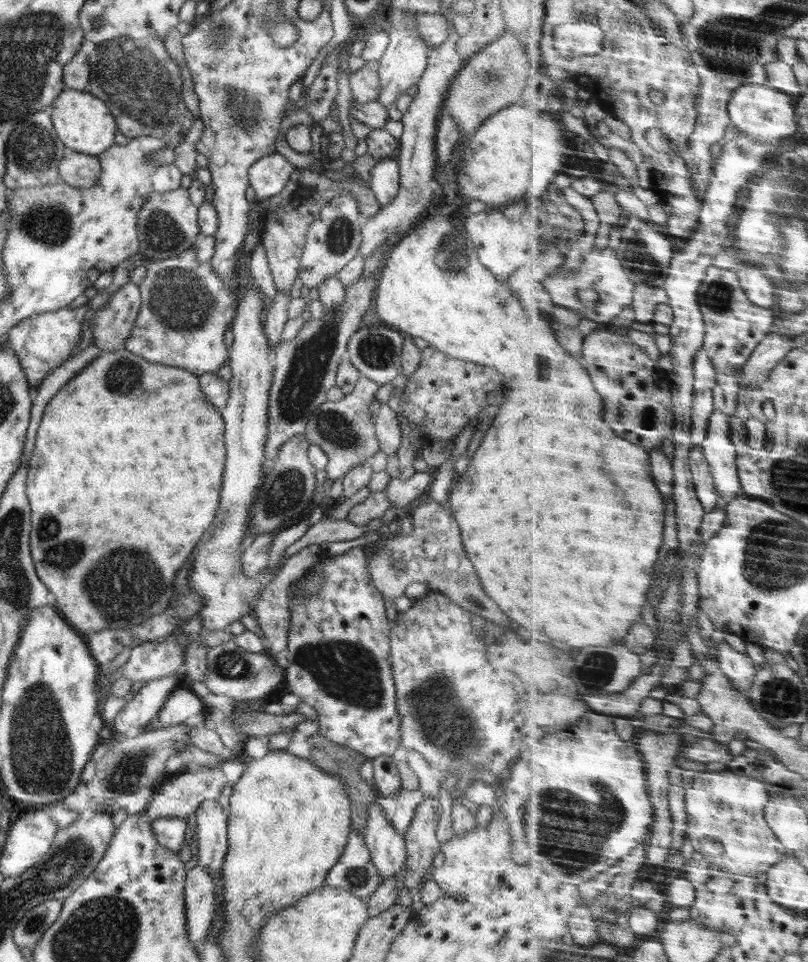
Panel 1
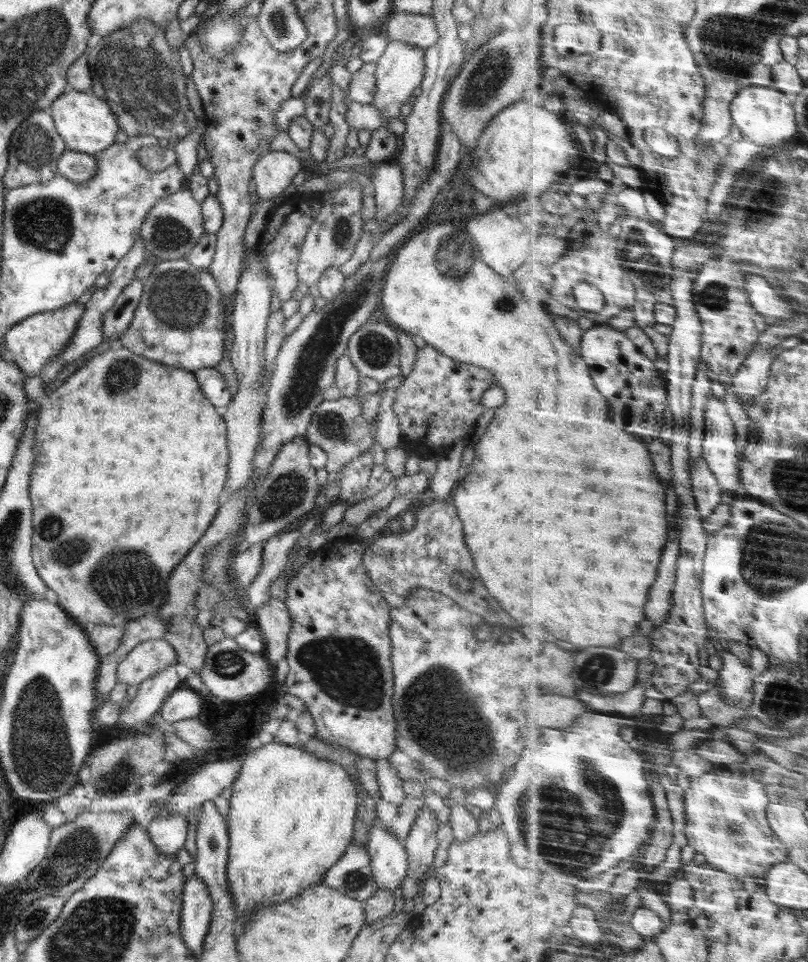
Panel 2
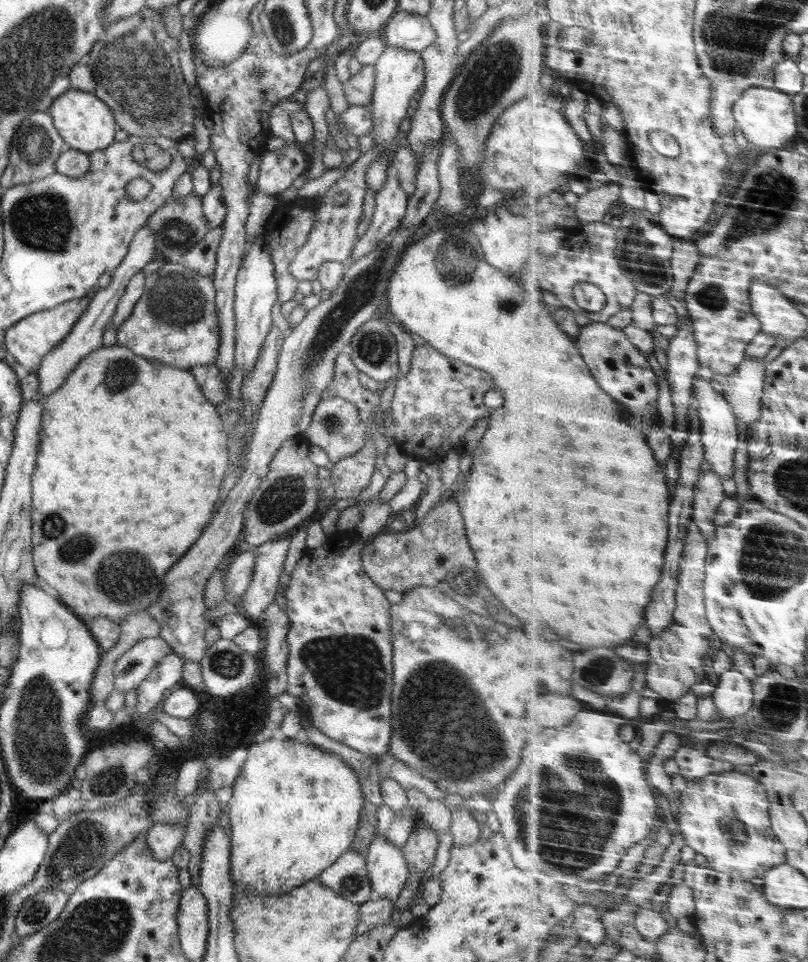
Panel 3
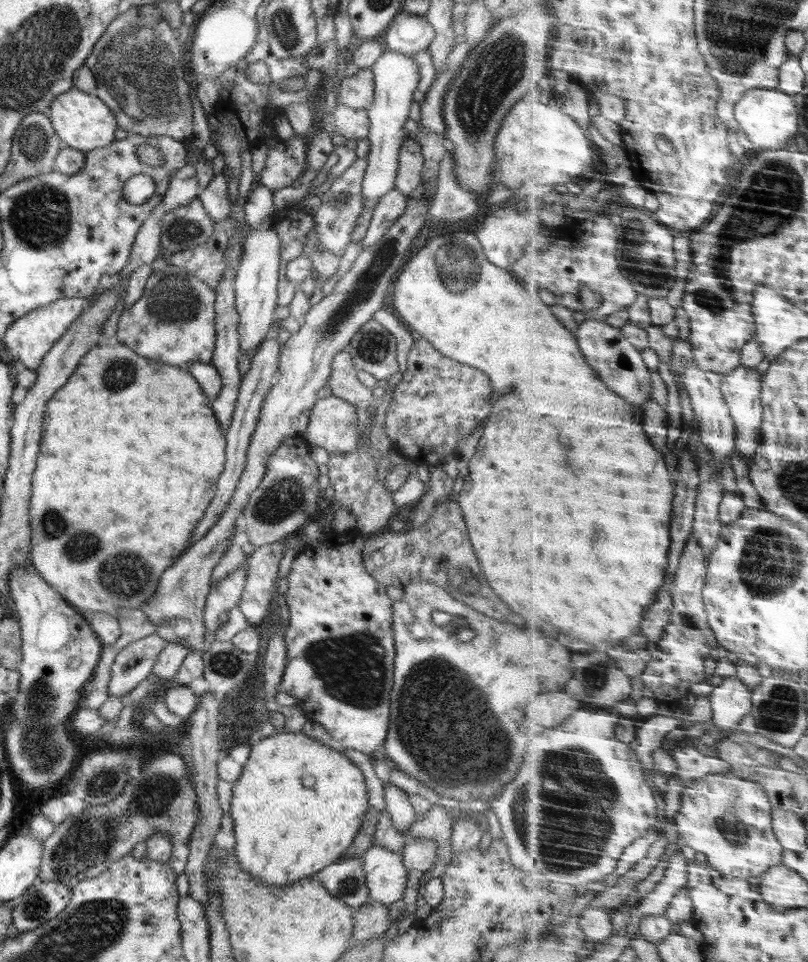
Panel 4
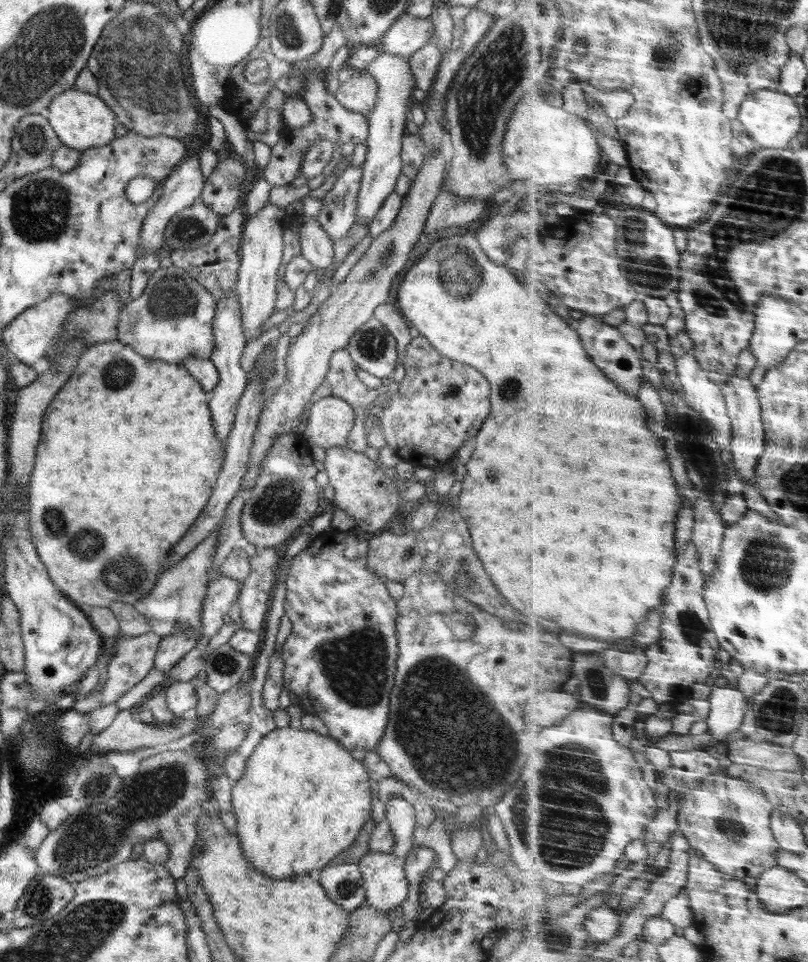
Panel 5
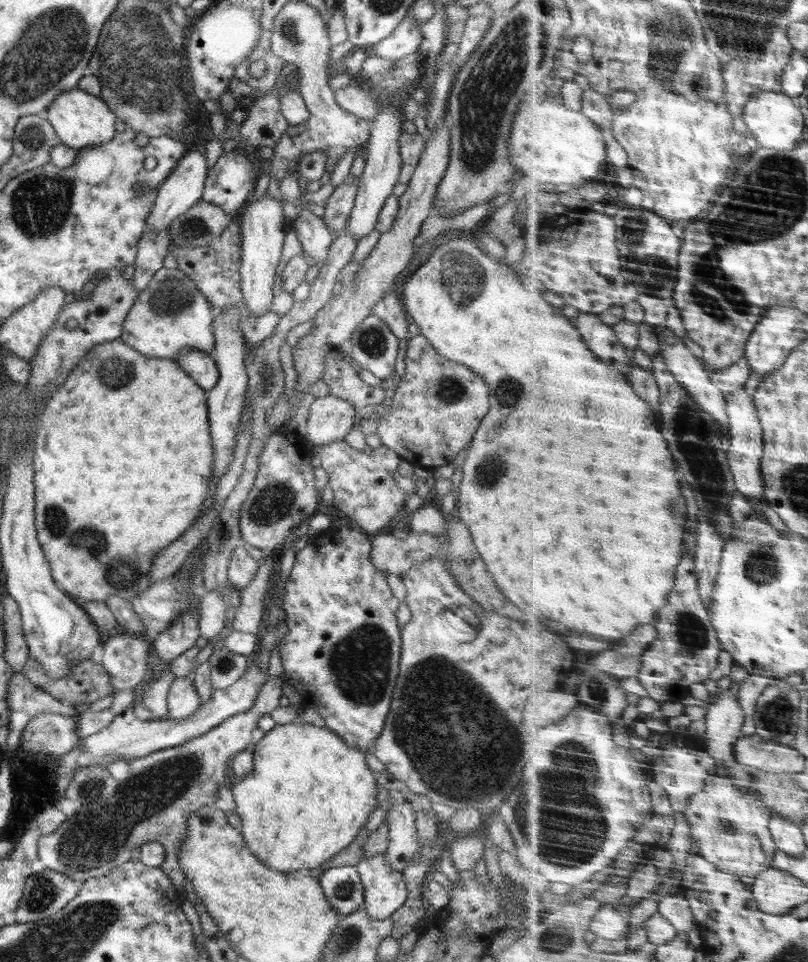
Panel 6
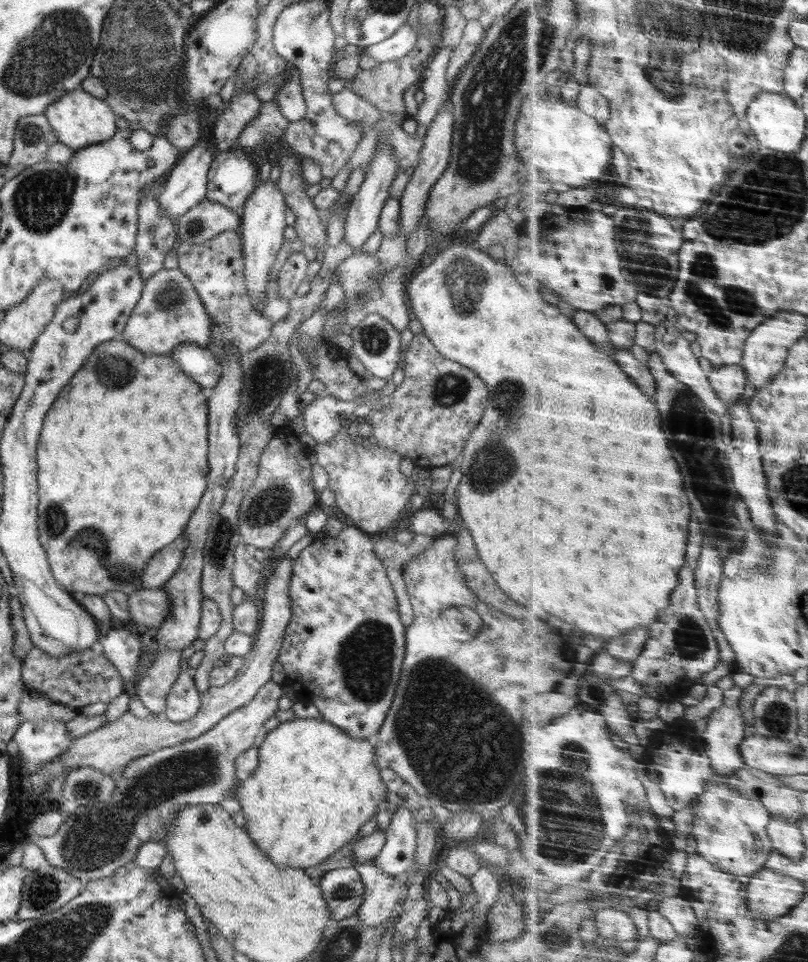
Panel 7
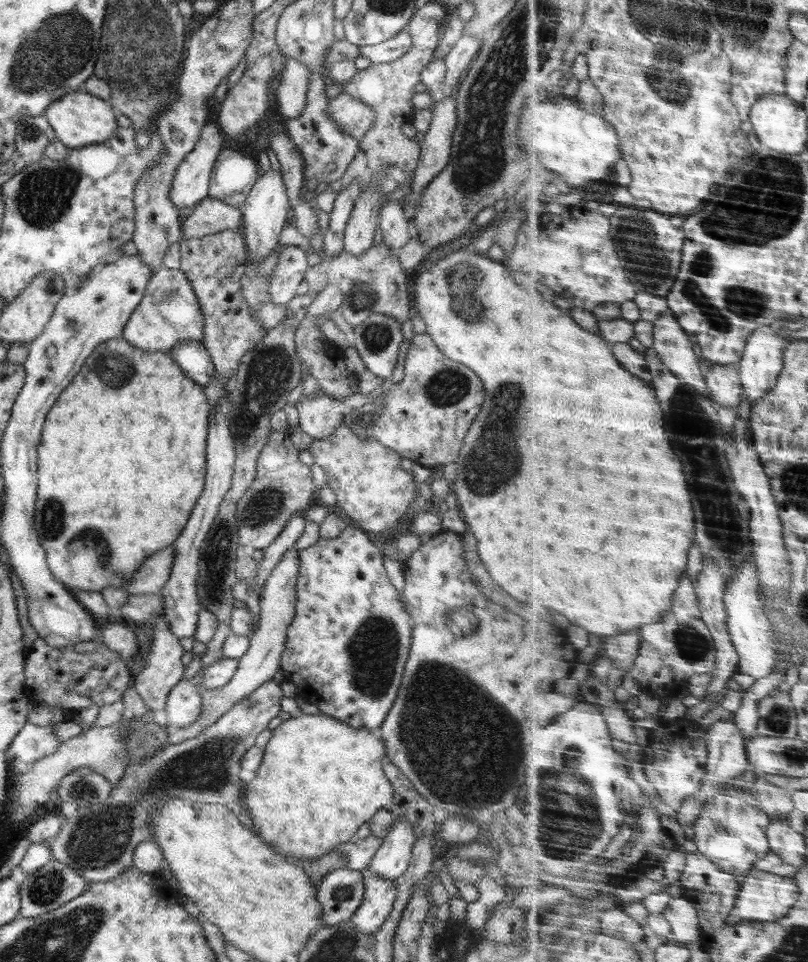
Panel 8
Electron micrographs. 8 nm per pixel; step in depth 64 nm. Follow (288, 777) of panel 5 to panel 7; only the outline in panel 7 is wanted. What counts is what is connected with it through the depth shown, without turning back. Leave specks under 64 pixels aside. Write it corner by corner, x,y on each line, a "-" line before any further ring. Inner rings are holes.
295,718
292,721
282,722
274,730
270,730
268,736
265,736
263,741
259,741
257,746
259,756
258,766
252,776
242,781
241,784
237,784
234,796
237,797
238,802
241,804
241,810
246,819
244,829
248,836
253,840
254,844
257,844
258,848
261,848
269,856
270,861
278,867
306,869
326,861
326,858
332,856
338,848
342,848
342,846
354,840
355,836
360,832
362,825
375,816
380,810
380,804
385,801
387,786
380,776
378,767
374,764
374,761
378,758
375,754
375,748
370,744
368,738
357,738
354,740
348,737
342,729
338,729
338,727
324,720

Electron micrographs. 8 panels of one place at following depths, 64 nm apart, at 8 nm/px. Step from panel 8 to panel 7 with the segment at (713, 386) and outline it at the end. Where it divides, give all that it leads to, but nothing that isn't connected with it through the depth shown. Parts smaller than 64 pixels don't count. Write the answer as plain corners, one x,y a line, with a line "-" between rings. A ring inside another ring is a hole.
743,363
726,367
709,367
709,377
714,385
714,388
718,391
720,398
727,402
729,408
732,408
733,404
742,396
742,394
744,394
749,381

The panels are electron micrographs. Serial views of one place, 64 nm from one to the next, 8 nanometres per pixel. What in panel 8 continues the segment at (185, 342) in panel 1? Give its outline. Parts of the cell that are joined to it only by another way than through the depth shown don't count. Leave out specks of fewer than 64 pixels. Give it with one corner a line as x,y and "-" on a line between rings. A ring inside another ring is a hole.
160,266
148,281
140,304
123,330
123,338
146,352
165,352
181,340
203,340
204,315
190,281
180,269

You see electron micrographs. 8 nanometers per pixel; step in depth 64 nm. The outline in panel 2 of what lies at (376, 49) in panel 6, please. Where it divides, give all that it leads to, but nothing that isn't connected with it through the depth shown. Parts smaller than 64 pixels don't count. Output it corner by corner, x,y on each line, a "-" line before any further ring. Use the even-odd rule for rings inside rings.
393,12
384,23
383,34
388,40
401,40
421,48
423,51
438,42
440,33
430,15
416,15
409,12

